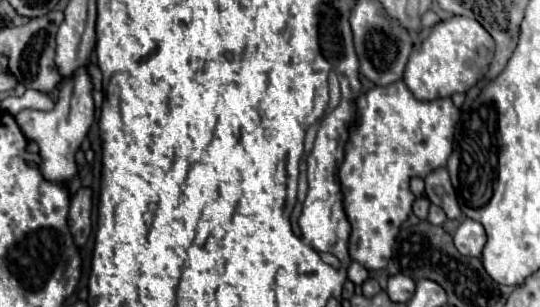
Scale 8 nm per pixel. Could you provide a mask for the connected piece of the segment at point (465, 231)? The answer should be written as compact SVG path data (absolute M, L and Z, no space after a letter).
M464 219L453 236L456 249L466 257L480 257L484 241L486 241L484 227L472 219Z

